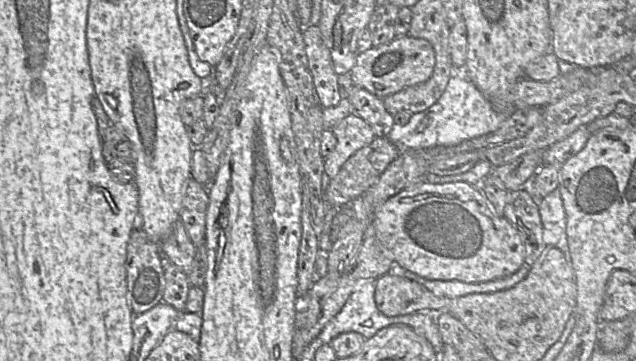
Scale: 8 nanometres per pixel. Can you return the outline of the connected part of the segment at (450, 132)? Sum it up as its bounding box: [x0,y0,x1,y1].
[388,70,510,150]

